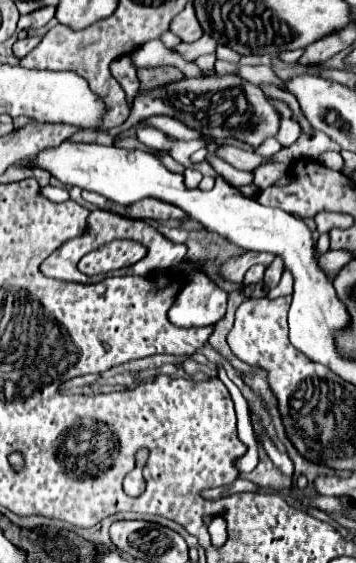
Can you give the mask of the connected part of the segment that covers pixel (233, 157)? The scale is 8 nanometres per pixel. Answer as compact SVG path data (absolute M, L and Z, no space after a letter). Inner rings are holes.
M224 144L216 156L226 160L236 169L244 171L252 171L262 163L267 162L270 157L262 157L252 151L245 151L230 144Z

